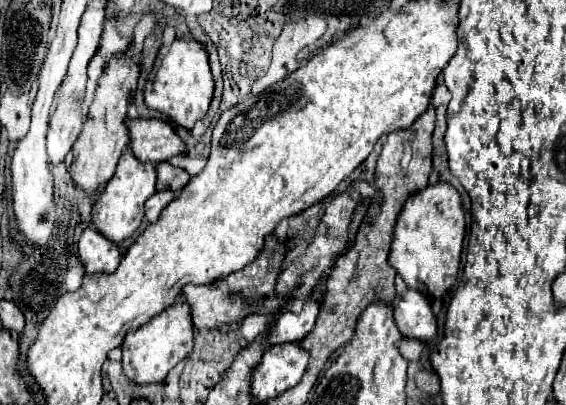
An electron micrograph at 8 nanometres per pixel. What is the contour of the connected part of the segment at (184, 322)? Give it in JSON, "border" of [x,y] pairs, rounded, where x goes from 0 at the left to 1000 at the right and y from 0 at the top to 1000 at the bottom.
{"border":[[[311,746],[297,756],[286,775],[272,780],[254,805],[230,815],[216,844],[216,904],[219,923],[244,948],[290,943],[293,923],[325,889],[343,854],[343,805],[336,756],[329,746]]]}

